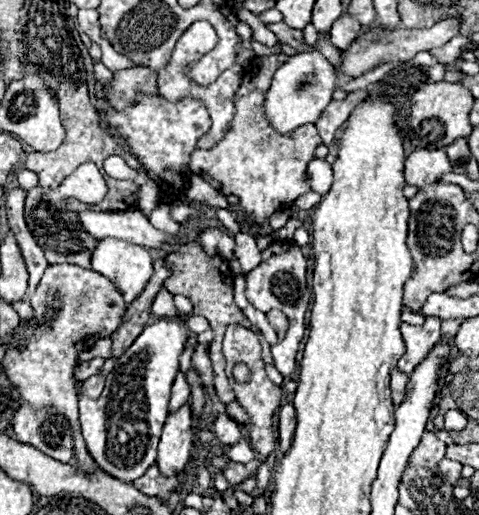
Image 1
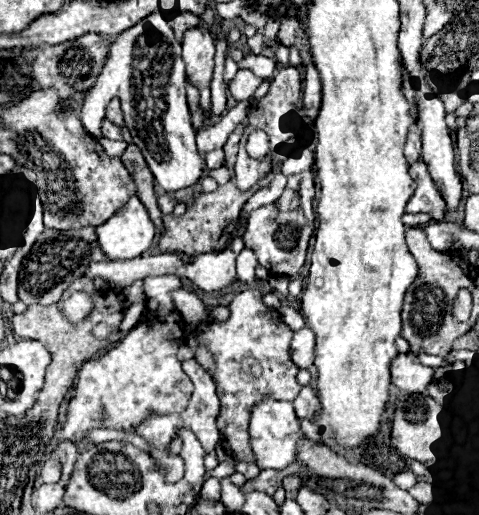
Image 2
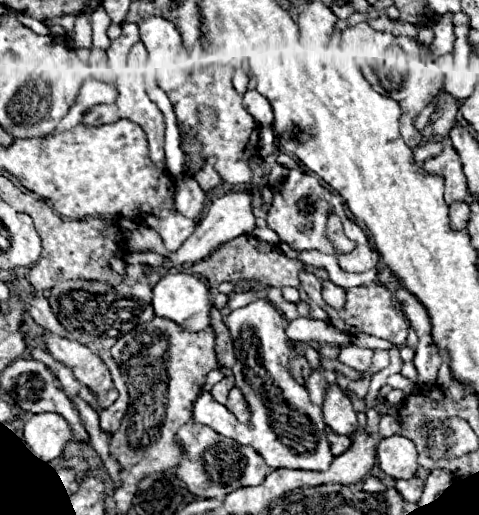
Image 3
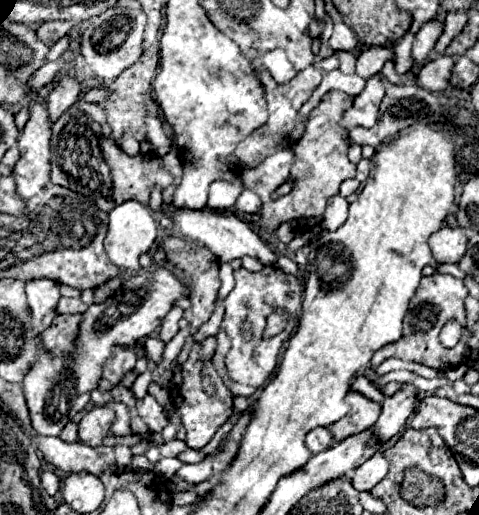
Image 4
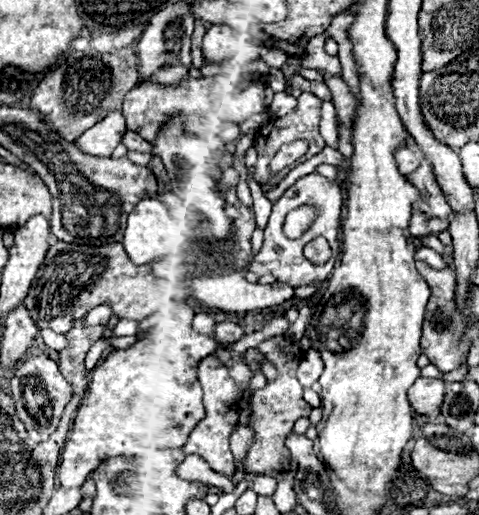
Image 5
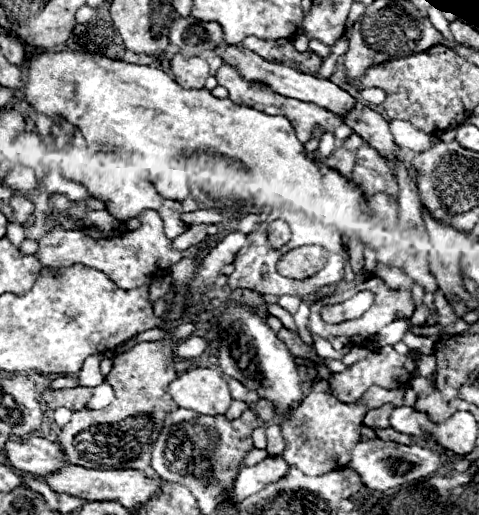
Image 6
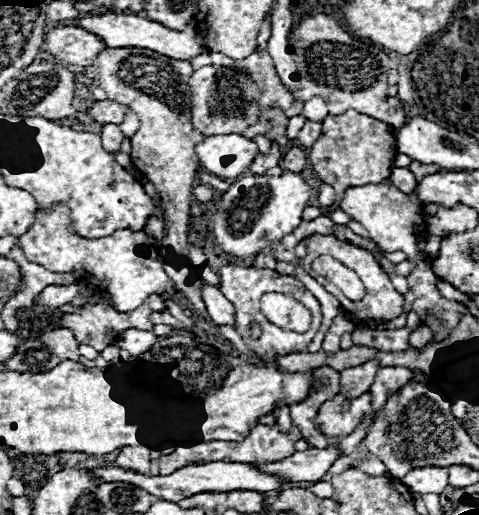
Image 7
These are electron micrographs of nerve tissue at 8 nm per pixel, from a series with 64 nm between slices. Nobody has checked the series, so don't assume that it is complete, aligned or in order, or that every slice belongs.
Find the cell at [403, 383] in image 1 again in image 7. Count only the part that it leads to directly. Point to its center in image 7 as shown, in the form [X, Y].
[355, 380]

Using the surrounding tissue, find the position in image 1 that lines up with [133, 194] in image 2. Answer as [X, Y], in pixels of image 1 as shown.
[126, 306]

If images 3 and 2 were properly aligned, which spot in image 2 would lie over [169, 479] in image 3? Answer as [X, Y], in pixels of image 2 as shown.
[20, 85]

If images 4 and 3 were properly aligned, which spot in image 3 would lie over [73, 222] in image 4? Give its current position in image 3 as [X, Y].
[151, 348]

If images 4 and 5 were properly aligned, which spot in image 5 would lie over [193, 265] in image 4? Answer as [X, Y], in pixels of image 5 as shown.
[215, 252]

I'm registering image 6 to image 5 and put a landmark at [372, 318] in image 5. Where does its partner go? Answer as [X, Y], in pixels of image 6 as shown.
[232, 156]

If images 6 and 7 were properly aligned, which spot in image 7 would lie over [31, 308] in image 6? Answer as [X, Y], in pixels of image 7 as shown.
[37, 185]

